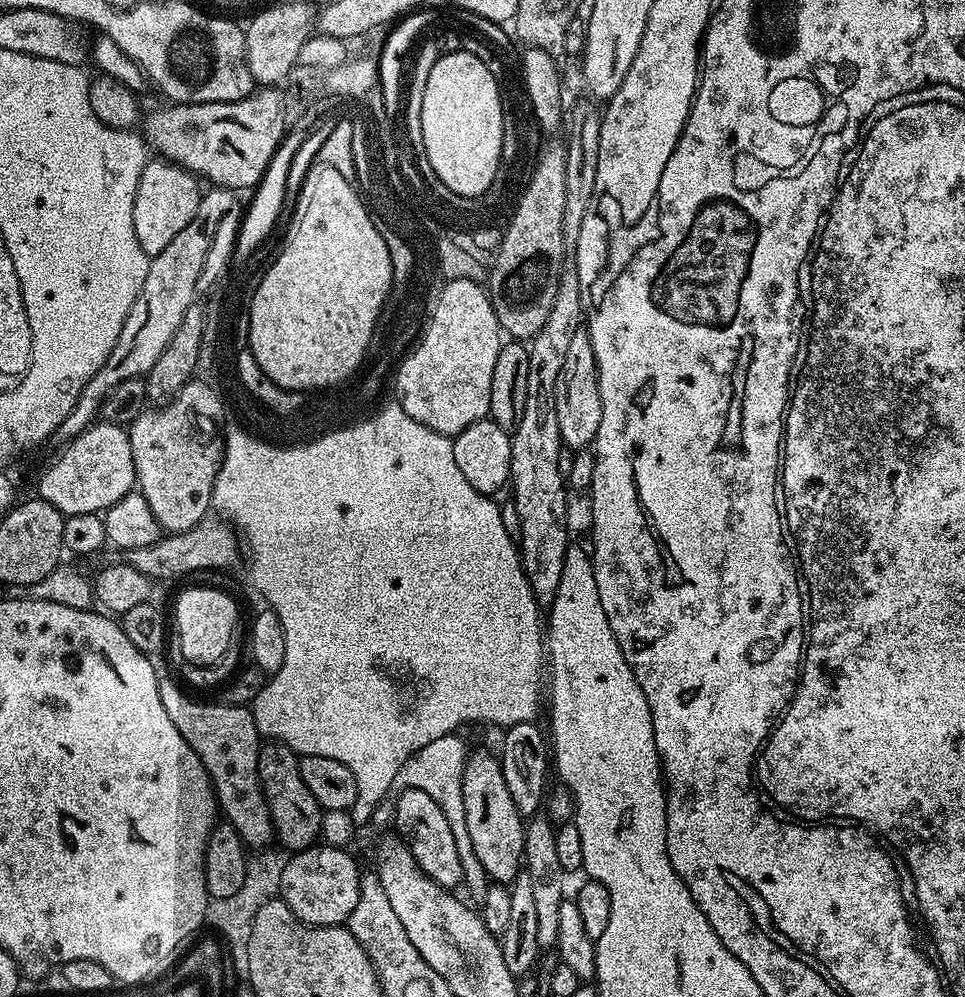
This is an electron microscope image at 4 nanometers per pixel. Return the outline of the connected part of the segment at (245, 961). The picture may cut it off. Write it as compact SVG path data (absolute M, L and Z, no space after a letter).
M260 852L253 855L248 862L245 881L236 894L226 899L209 899L205 923L222 934L221 939L225 942L226 950L235 974L240 980L247 979L249 974L249 944L250 930L253 920L257 916L258 909L266 902L275 899L279 895L281 886L281 870L283 865L277 861L270 852Z

